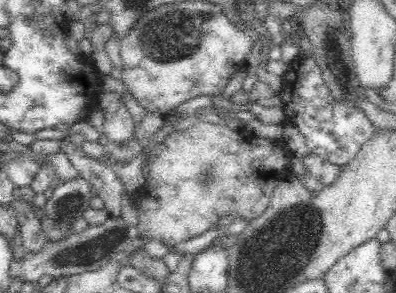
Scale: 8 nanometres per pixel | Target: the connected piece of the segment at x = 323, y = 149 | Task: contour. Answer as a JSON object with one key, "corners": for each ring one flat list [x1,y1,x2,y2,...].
{"corners":[[299,54,291,61,282,79,280,98,286,121,297,127,306,140,306,147,321,158,335,165,346,166,357,157,361,145,376,135,376,130,365,113,353,105,345,106,333,99,314,57]]}

